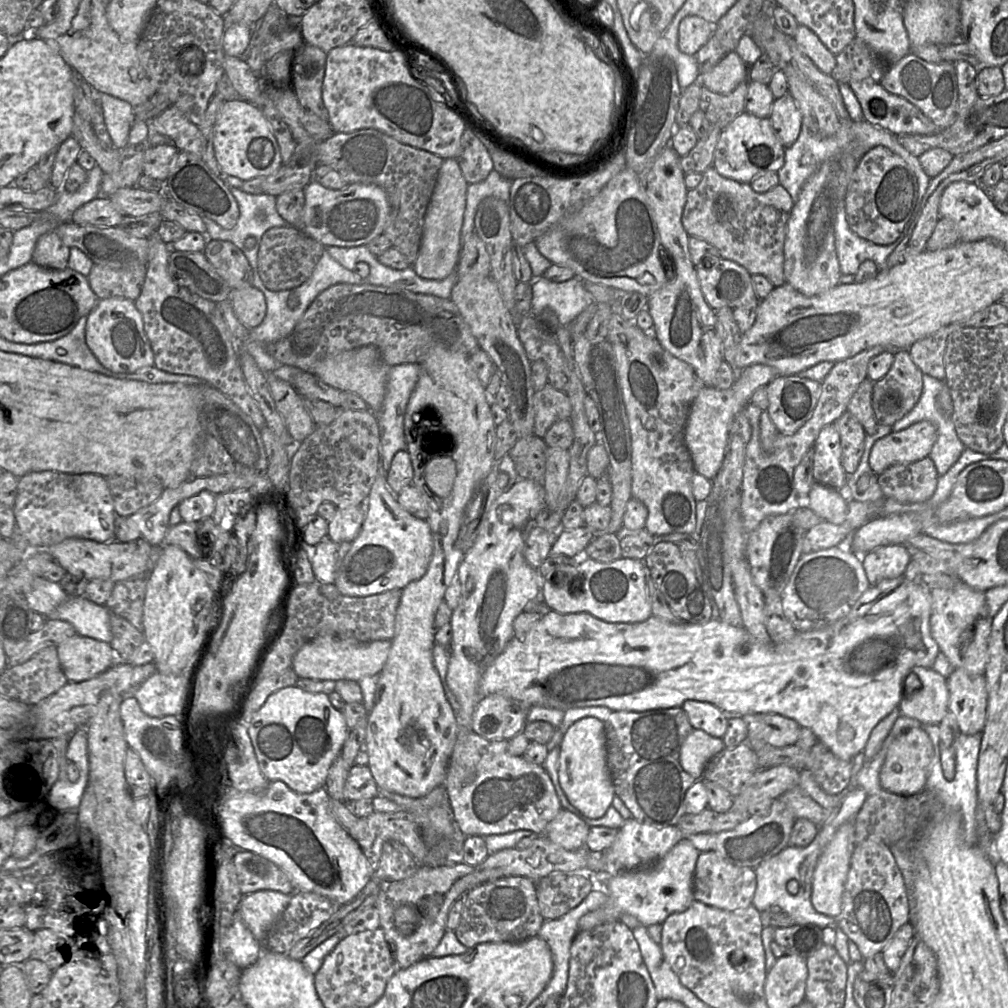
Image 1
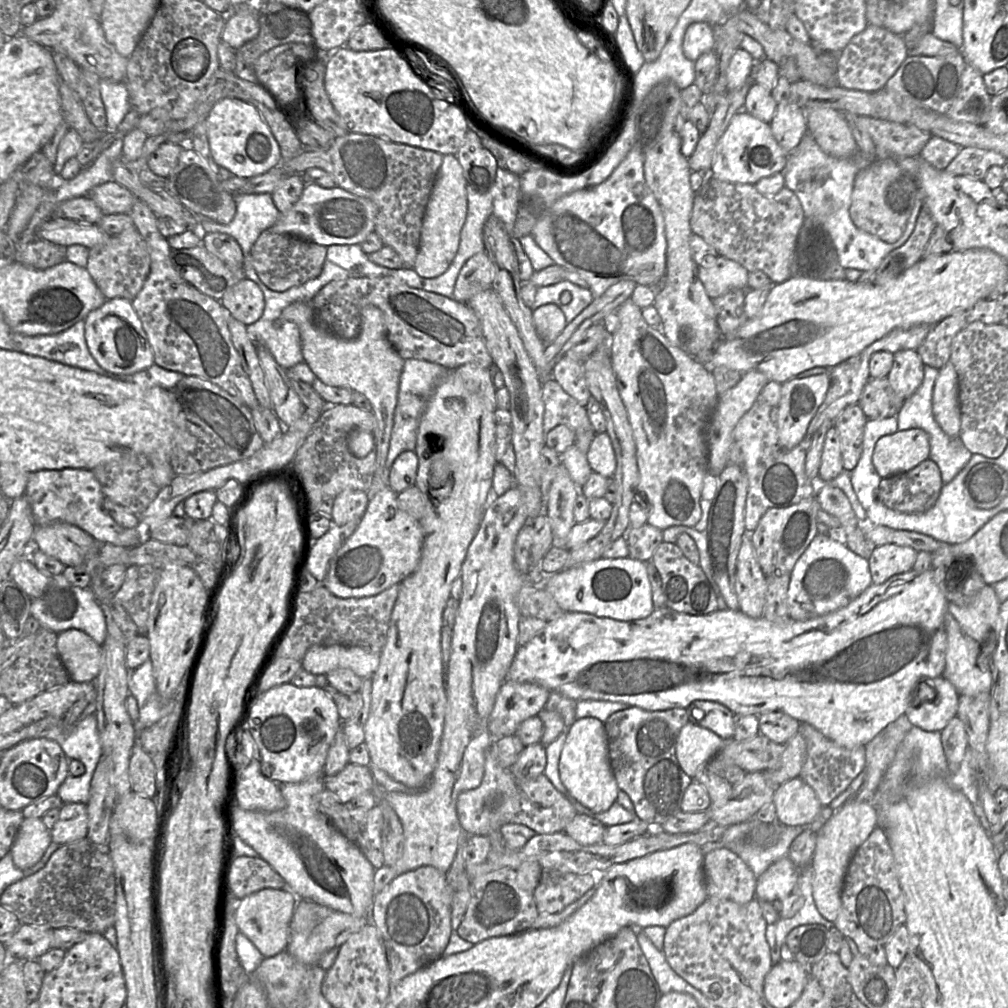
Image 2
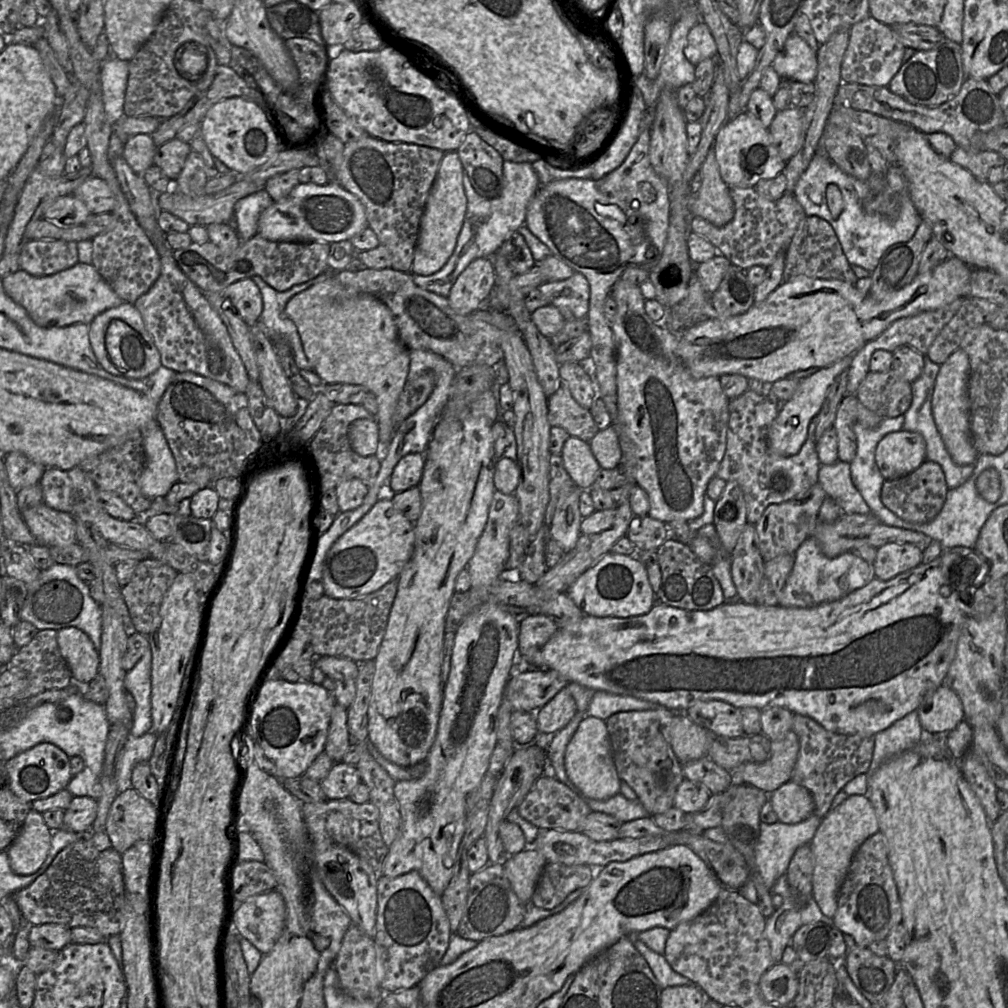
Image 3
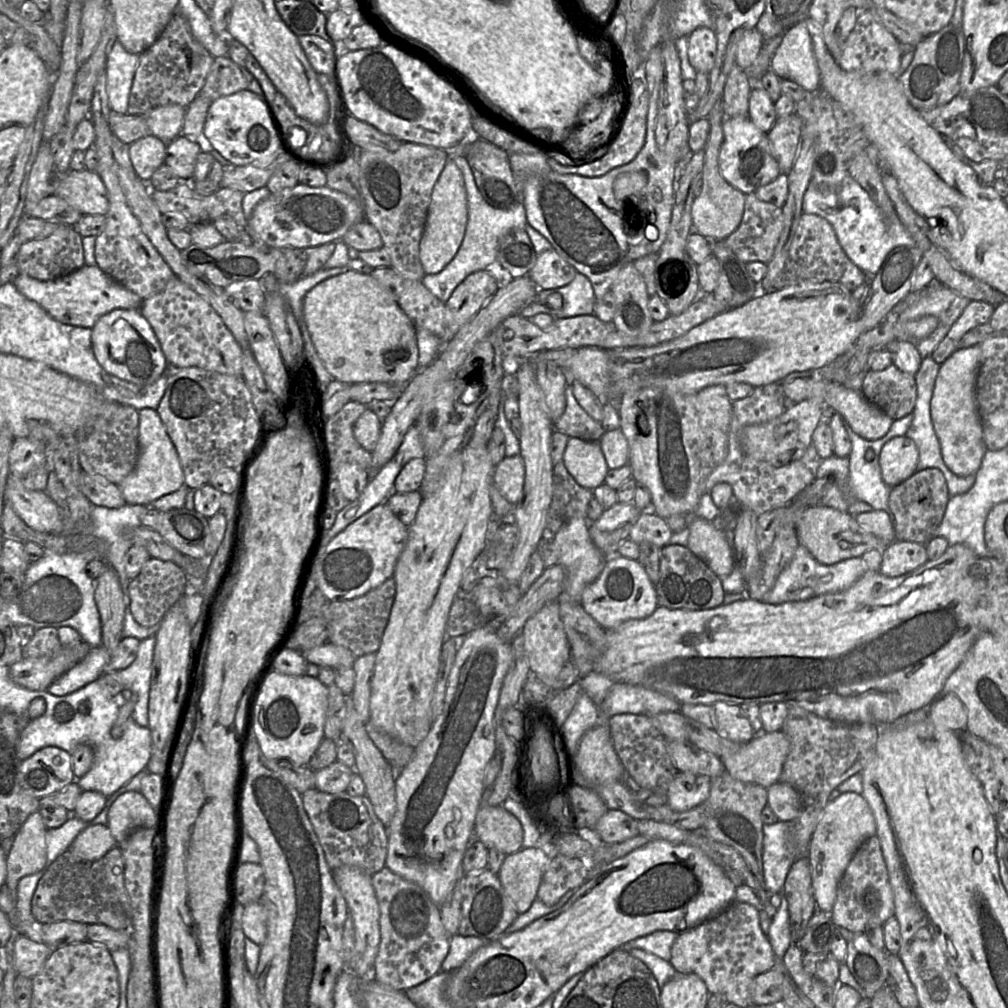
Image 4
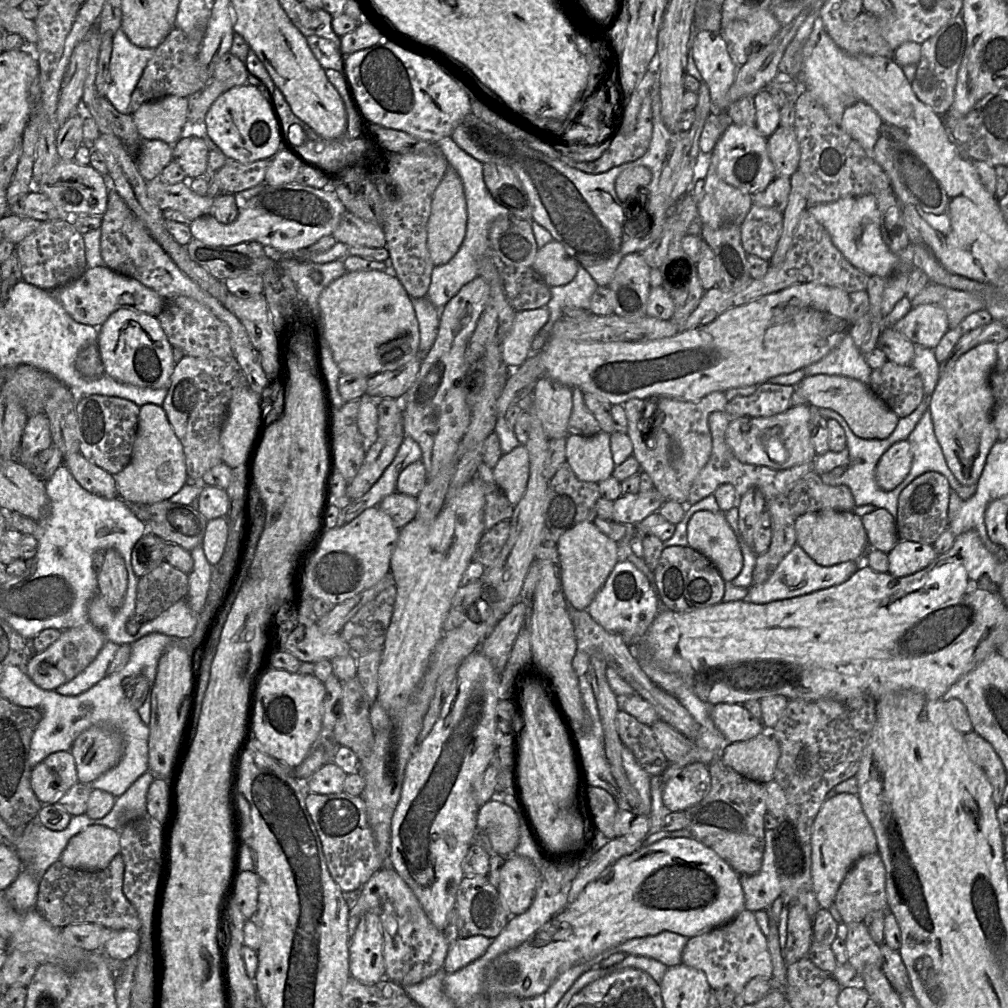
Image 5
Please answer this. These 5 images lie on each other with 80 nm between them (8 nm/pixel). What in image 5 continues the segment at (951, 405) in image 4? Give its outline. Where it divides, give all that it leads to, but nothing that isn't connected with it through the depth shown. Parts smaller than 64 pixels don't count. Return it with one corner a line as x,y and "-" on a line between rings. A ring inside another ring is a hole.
985,342
965,352
951,367
940,375
930,400
930,411
934,433
942,448
949,469
963,485
977,485
984,469
987,456
993,444
998,440
997,430
992,421
994,397
989,377
997,361
997,343

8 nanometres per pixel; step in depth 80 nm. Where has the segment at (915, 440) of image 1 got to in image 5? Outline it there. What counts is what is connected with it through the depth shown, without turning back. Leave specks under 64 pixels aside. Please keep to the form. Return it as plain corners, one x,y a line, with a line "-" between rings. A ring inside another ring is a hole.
908,440
890,446
880,457
876,466
876,482
885,491
895,489
911,470
912,450

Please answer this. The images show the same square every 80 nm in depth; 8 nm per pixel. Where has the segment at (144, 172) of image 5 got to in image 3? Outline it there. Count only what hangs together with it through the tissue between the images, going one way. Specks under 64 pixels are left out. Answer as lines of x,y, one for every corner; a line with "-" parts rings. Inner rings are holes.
136,134
124,143
122,156
133,171
142,176
153,165
156,151
157,146
151,135

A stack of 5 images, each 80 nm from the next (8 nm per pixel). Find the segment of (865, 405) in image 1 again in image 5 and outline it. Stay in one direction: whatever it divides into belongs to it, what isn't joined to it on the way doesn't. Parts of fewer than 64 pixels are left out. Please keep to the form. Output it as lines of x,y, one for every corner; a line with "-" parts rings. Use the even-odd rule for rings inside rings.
890,360
872,370
868,386
899,418
911,414
924,394
919,372
912,365
899,365

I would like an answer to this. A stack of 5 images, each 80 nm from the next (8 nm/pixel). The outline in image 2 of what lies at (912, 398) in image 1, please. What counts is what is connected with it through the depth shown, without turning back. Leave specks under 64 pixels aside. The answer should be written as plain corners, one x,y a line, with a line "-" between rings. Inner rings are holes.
913,349
899,350
893,356
893,365
887,379
892,388
907,399
923,382
924,363

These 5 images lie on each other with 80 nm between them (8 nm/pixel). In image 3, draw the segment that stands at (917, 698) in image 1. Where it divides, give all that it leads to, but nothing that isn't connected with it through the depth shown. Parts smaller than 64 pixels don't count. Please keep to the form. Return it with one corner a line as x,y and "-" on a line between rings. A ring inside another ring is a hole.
944,684
925,695
916,711
922,729
928,733
949,732
964,720
959,696

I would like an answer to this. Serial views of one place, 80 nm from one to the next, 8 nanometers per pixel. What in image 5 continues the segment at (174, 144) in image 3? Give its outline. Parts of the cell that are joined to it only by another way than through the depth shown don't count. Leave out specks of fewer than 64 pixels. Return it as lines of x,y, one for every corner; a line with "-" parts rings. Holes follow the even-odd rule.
183,134
172,146
172,161
181,166
187,180
205,175
208,154
207,144
197,135

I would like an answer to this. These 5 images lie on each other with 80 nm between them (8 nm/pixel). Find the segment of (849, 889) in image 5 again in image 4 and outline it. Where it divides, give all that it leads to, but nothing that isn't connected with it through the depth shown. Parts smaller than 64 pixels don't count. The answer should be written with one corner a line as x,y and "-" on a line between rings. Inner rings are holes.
875,834
863,842
857,849
839,882
832,910
832,922
836,927
846,928
853,933
864,933
868,928
884,925
890,917
894,917
894,913
893,891
889,883
888,871
883,858
880,840

